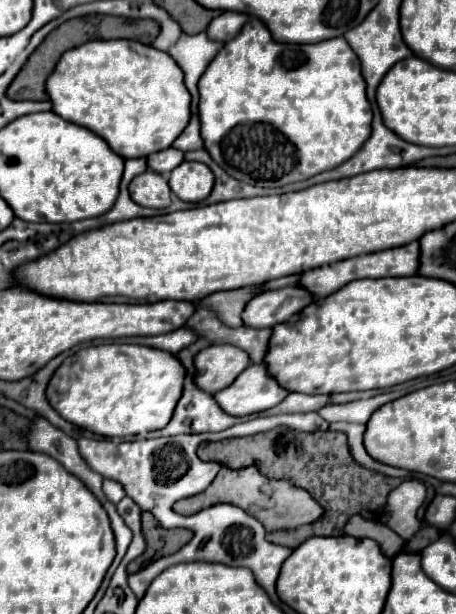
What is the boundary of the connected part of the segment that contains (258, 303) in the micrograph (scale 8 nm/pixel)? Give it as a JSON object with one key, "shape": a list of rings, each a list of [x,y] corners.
{"shape":[[[301,286],[267,290],[247,304],[243,322],[251,328],[273,328],[279,322],[287,322],[291,314],[299,314],[299,310],[309,306],[313,300],[315,296]]]}

